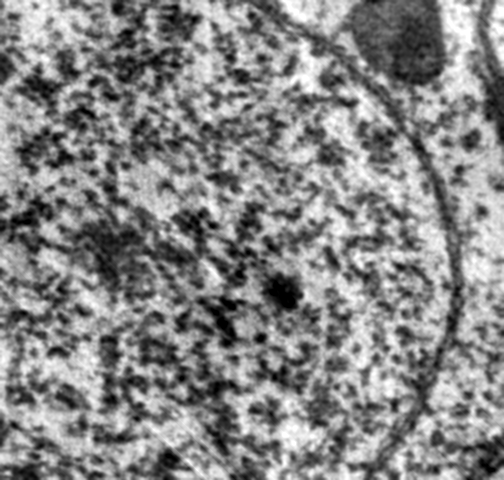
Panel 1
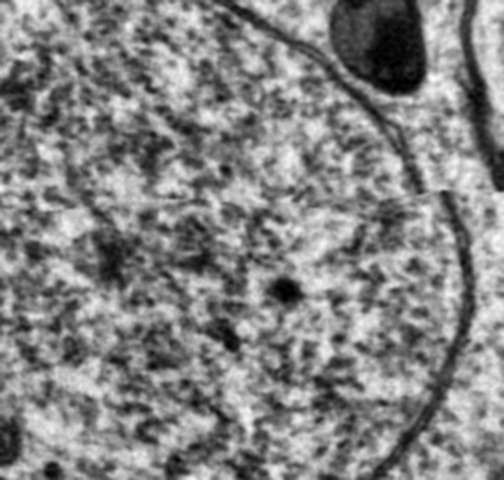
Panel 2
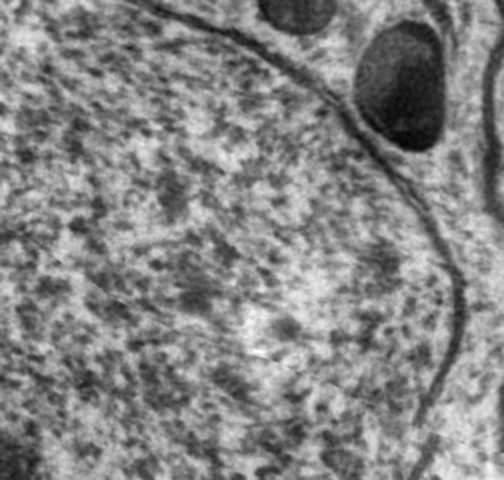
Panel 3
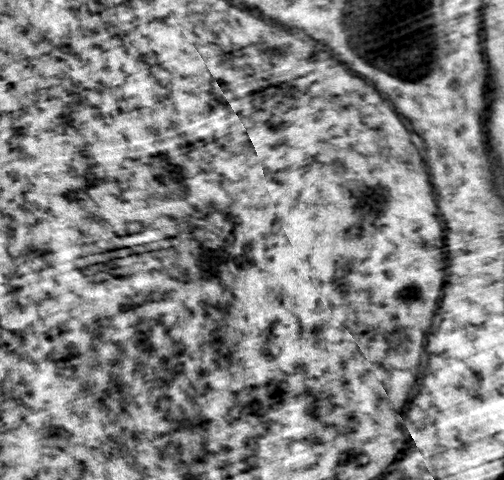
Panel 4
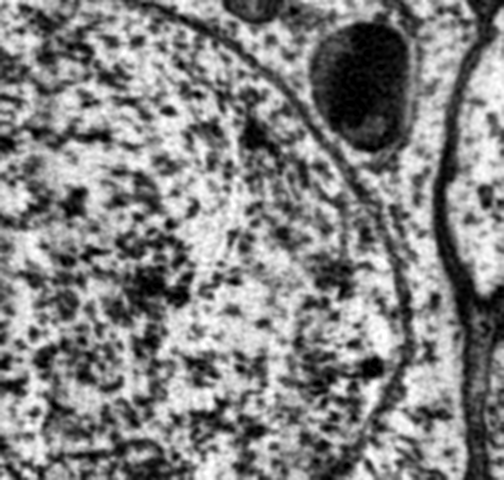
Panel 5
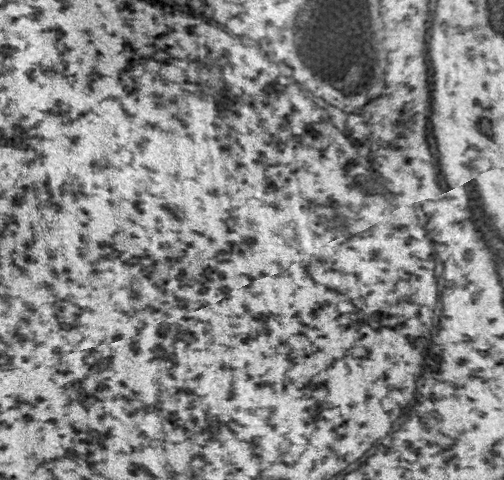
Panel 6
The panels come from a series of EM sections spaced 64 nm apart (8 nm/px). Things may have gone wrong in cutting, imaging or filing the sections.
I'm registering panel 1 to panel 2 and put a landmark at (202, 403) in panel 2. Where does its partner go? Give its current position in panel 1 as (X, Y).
(197, 400)

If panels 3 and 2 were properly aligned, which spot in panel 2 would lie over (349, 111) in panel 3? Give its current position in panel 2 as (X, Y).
(333, 62)

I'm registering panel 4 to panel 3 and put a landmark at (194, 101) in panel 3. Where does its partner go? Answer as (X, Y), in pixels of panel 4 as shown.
(182, 74)

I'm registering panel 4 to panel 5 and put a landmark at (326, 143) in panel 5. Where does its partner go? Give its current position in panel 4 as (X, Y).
(363, 78)

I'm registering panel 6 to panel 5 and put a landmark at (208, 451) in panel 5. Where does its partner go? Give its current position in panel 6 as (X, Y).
(269, 409)

